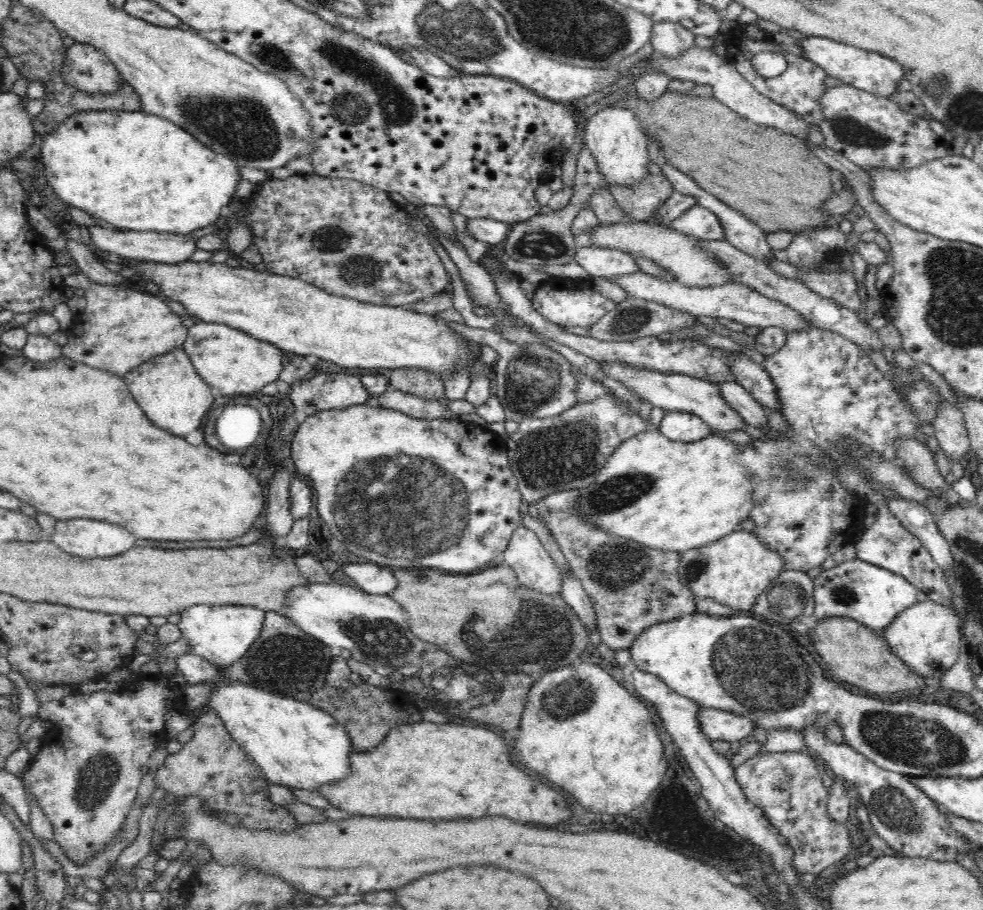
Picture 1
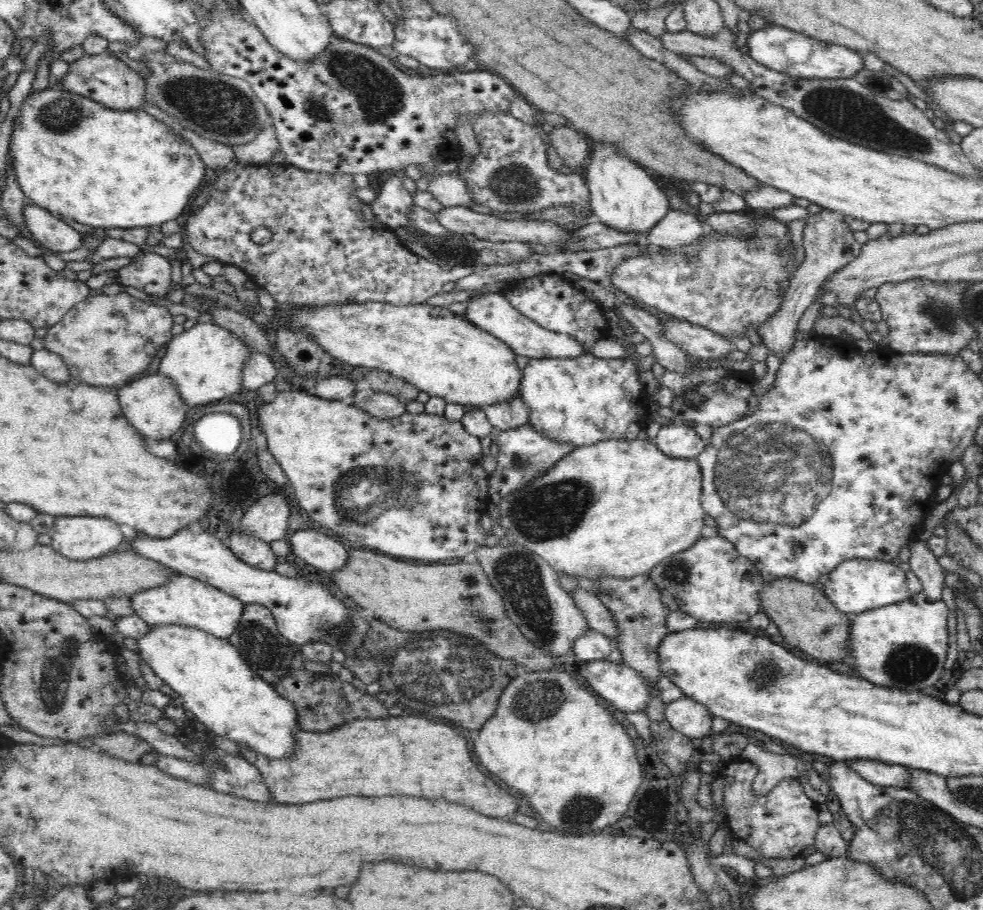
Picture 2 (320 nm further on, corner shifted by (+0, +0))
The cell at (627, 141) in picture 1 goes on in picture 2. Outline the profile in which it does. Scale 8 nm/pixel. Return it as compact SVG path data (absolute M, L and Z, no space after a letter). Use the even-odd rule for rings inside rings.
M596 143L592 149L591 159L588 159L583 175L590 189L593 214L604 226L618 232L649 233L669 211L664 191L644 171L644 167L619 152L616 147Z

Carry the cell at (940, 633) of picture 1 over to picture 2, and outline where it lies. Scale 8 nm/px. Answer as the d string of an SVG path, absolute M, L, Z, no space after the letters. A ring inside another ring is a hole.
M923 591L912 594L902 602L881 606L861 613L849 613L850 640L849 656L854 658L854 672L876 686L893 687L906 692L921 691L934 686L944 671L944 661L948 650L948 607L939 598L936 602L928 600Z

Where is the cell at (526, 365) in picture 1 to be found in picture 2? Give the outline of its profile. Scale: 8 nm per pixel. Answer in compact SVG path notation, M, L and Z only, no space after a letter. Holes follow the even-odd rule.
M520 394L514 400L498 403L483 408L492 427L510 430L529 424L530 409L526 407L526 403L521 399Z

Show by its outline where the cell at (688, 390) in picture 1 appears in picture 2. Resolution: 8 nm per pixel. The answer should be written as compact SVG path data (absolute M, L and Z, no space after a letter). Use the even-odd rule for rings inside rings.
M488 292L479 297L472 297L466 301L464 317L478 328L493 334L504 342L507 346L512 347L516 355L534 358L580 358L586 353L582 345L576 341L573 336L560 334L546 330L538 326L533 320L520 314L510 302L503 297L501 292Z

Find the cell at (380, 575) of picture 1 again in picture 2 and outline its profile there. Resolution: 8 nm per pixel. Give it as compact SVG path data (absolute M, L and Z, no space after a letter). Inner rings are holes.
M295 530L290 537L286 534L285 538L298 558L320 570L331 573L346 564L347 548L322 532Z

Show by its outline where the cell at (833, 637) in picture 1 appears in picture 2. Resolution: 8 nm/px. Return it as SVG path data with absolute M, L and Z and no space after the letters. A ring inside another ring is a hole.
M780 577L764 583L758 593L761 610L778 627L778 631L790 646L800 648L804 654L810 654L817 662L846 662L849 656L850 618L840 612L823 590L812 584Z

